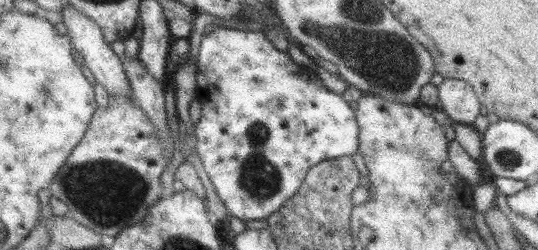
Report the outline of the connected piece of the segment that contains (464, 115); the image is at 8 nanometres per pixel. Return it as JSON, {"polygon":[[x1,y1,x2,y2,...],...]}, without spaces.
{"polygon":[[443,78,438,85,439,109,454,123,472,125,480,114,474,91,461,79]]}

